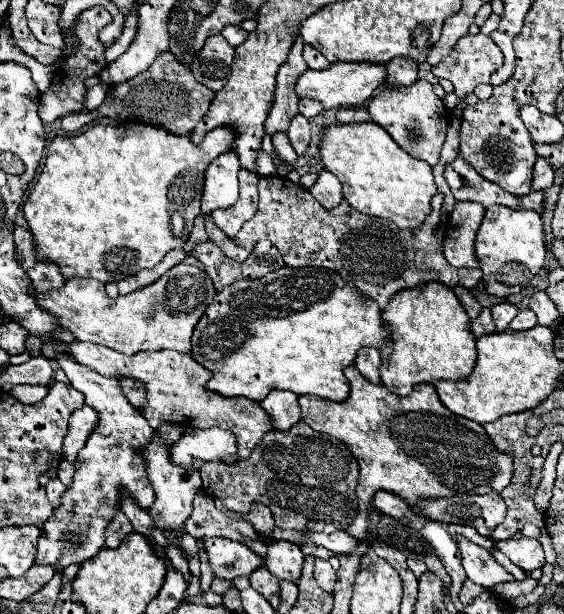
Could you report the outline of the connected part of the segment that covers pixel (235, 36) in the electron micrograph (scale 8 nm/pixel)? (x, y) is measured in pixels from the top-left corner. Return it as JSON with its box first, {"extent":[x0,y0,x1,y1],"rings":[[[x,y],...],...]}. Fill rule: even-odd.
{"extent":[222,26,246,46],"rings":[[[226,26],[226,28],[222,30],[222,36],[224,36],[232,46],[238,46],[240,42],[244,42],[246,32],[244,32],[240,26]]]}

